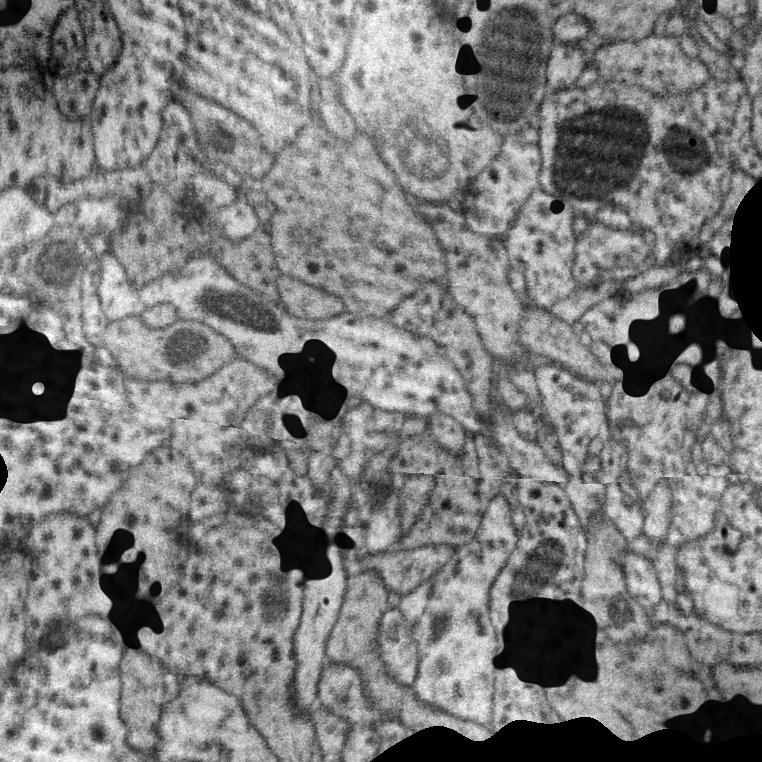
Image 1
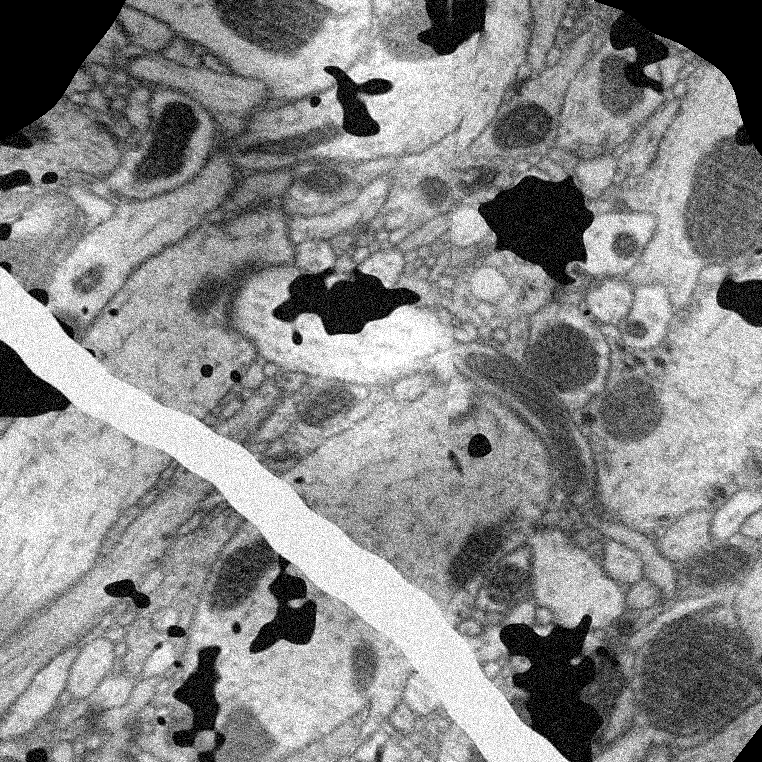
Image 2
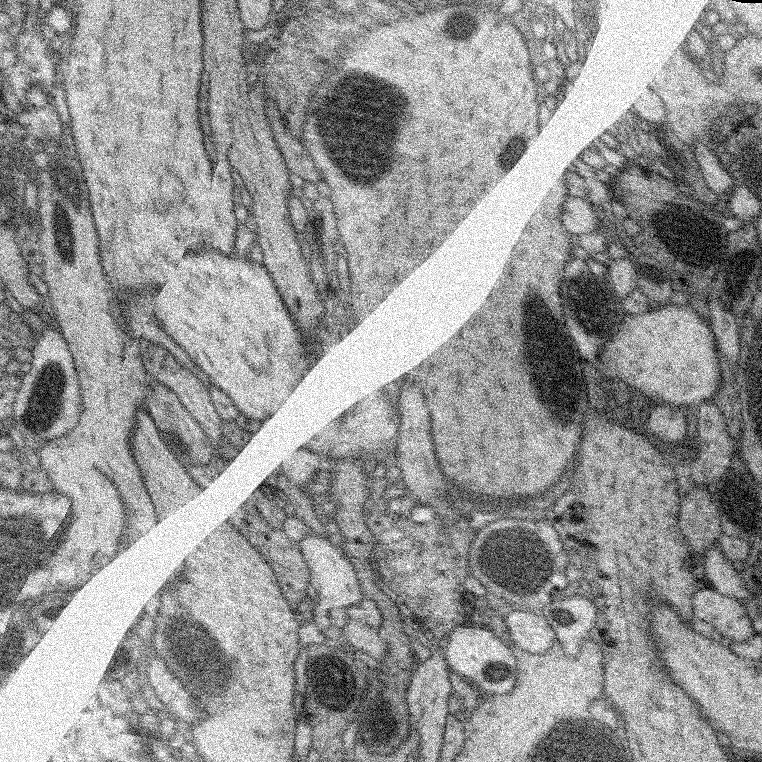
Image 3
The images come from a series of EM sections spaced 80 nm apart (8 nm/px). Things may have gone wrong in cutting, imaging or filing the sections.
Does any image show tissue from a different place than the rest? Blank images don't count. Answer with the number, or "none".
1

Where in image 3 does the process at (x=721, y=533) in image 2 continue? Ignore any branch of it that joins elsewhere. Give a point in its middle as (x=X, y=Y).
(x=721, y=573)

